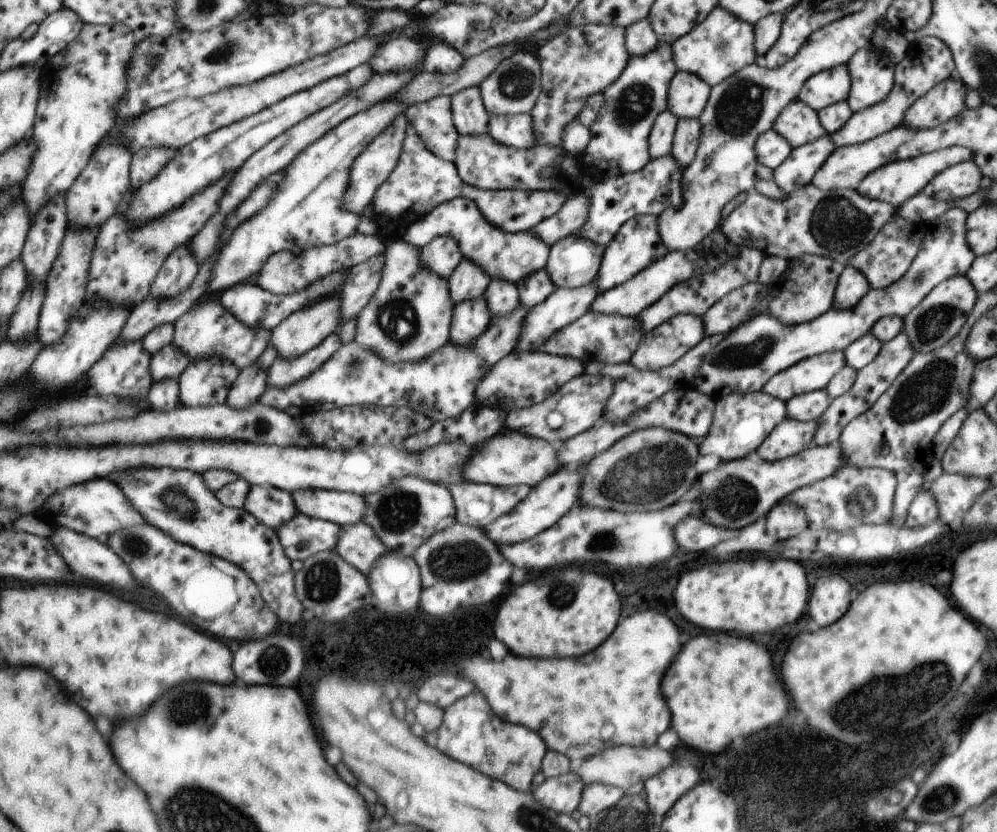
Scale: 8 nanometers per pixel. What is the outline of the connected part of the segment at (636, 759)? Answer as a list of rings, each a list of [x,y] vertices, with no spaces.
[[[656,744],[648,747],[621,745],[606,748],[599,754],[589,756],[572,769],[579,776],[583,786],[605,784],[605,786],[614,786],[626,791],[630,785],[647,781],[648,778],[656,776],[663,768],[667,768],[673,762],[673,756],[670,752],[661,749]]]

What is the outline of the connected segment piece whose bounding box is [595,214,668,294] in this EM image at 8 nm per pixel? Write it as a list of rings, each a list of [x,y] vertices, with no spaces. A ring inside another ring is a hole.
[[[655,214],[639,215],[621,224],[615,236],[612,236],[611,242],[608,242],[604,248],[605,254],[602,255],[602,263],[599,265],[597,282],[595,282],[598,294],[629,280],[651,262],[663,258],[668,253],[667,248],[661,244],[657,232],[657,217]]]

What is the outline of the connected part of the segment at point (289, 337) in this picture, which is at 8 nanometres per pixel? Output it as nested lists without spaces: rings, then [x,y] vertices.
[[[335,296],[331,300],[323,298],[319,304],[313,304],[297,314],[293,314],[289,320],[285,320],[281,326],[277,326],[271,336],[271,346],[277,350],[279,358],[283,358],[283,360],[299,358],[338,332],[339,324],[341,324],[339,314],[341,314],[339,312],[339,298],[335,298]]]

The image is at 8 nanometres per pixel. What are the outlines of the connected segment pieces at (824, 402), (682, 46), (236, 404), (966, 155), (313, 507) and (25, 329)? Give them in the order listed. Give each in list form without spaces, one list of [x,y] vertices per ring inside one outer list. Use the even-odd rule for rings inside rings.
[[[825,389],[795,395],[785,401],[786,418],[797,422],[813,422],[821,418],[830,404],[831,398]]]
[[[717,4],[701,24],[677,38],[670,44],[670,48],[673,50],[677,70],[694,73],[712,87],[729,79],[741,68],[758,62],[754,44],[753,25],[739,20],[735,14],[729,14],[727,10],[723,10],[723,6]]]
[[[253,362],[251,366],[245,366],[240,371],[233,390],[229,392],[227,406],[231,406],[231,408],[249,408],[249,406],[257,404],[259,398],[265,394],[267,380],[269,380],[269,370],[259,372],[261,366],[257,368],[255,364],[257,362]]]
[[[948,146],[930,153],[925,153],[910,159],[896,160],[894,163],[887,163],[881,168],[870,172],[865,179],[859,182],[854,188],[861,194],[873,200],[879,200],[897,207],[905,203],[907,199],[921,193],[923,187],[938,175],[944,168],[962,163],[963,161],[974,160],[974,153],[963,146]]]
[[[299,490],[292,495],[299,513],[342,527],[362,522],[363,512],[367,509],[366,500],[351,492]]]
[[[28,278],[26,292],[9,327],[9,339],[33,340],[40,325],[40,314],[47,298],[47,281],[39,282],[35,278]]]

